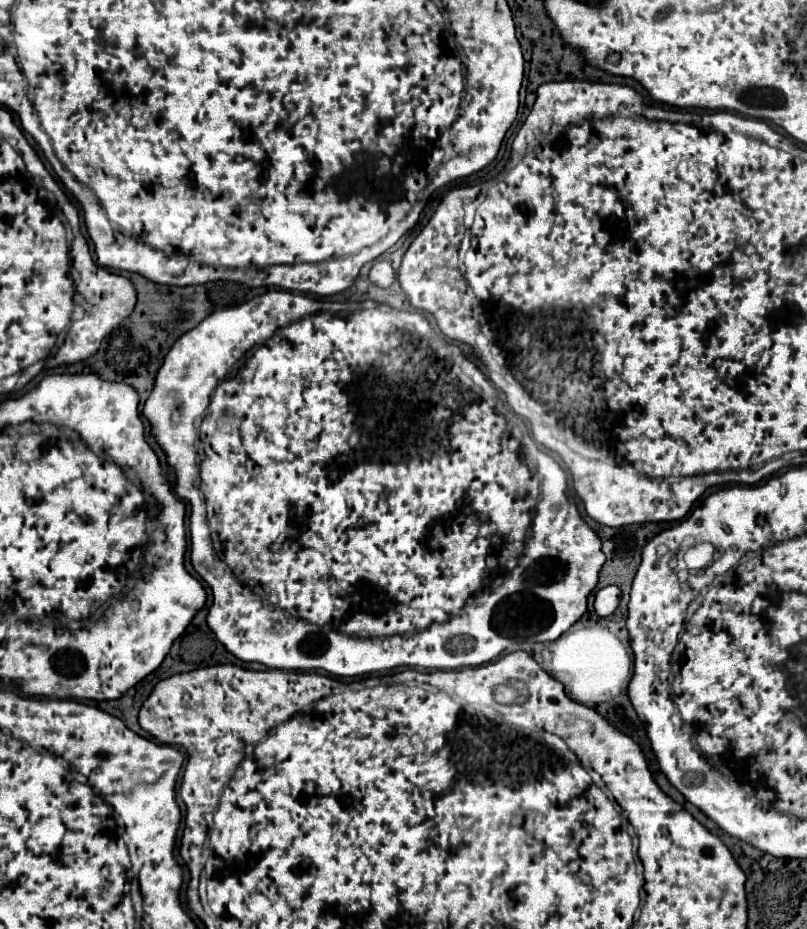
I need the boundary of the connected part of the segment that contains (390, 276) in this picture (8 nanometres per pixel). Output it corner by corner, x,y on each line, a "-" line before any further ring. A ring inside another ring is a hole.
381,260
381,262
373,264
373,268
369,272
369,280
373,284
381,286
381,288
389,288
393,284
393,280
395,280
395,272
393,272
393,268
391,268
389,262

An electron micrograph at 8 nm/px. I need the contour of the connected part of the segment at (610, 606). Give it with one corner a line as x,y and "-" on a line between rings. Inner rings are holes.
605,586
597,592
595,596
595,612
597,616
605,618
605,616
611,616
615,612
615,608
619,606
619,594
621,590
617,586

